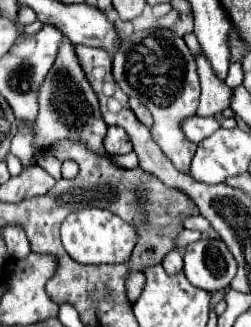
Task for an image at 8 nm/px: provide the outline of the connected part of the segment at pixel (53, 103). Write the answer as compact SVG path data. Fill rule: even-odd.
M65 38L57 60L53 68L49 70L45 84L39 90L39 116L35 126L35 144L39 150L47 150L55 140L71 138L71 140L85 140L87 146L99 154L105 154L103 150L103 138L107 132L107 124L99 114L97 96L91 90L81 66L77 64L77 56L73 52L73 44Z

